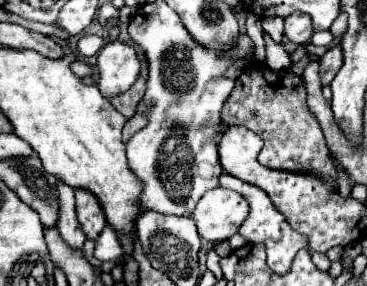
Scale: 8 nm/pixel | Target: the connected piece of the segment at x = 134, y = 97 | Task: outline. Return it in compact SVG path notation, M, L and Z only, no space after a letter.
M141 74L139 80L135 82L135 86L133 86L127 94L121 94L121 96L117 96L117 98L111 100L111 104L113 104L127 120L135 114L137 104L143 100L143 94L145 94L145 82L147 82L147 78L145 78L145 74Z

